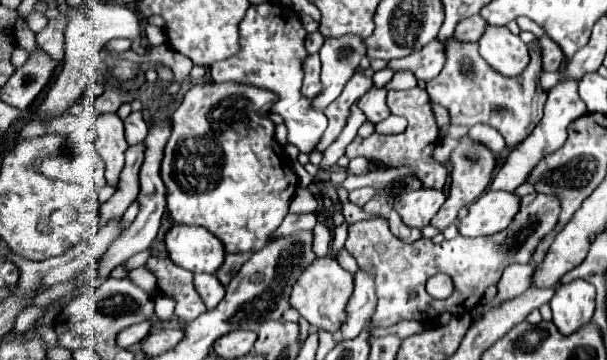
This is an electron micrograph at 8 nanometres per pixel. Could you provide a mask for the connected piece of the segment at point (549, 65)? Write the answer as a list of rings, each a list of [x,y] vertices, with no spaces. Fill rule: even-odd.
[[[549,37],[535,39],[533,43],[537,43],[543,49],[543,71],[559,71],[559,67],[563,65],[563,51],[559,51],[557,43]]]

